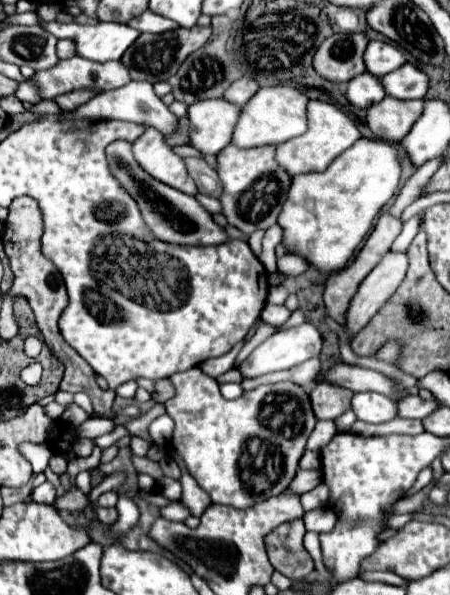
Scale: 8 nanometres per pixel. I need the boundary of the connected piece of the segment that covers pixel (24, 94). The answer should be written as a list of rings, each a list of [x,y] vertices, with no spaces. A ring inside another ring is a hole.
[[[25,79],[23,83],[19,83],[19,89],[17,89],[17,99],[21,101],[29,101],[29,103],[41,103],[41,93],[39,93],[39,87],[33,79]]]

